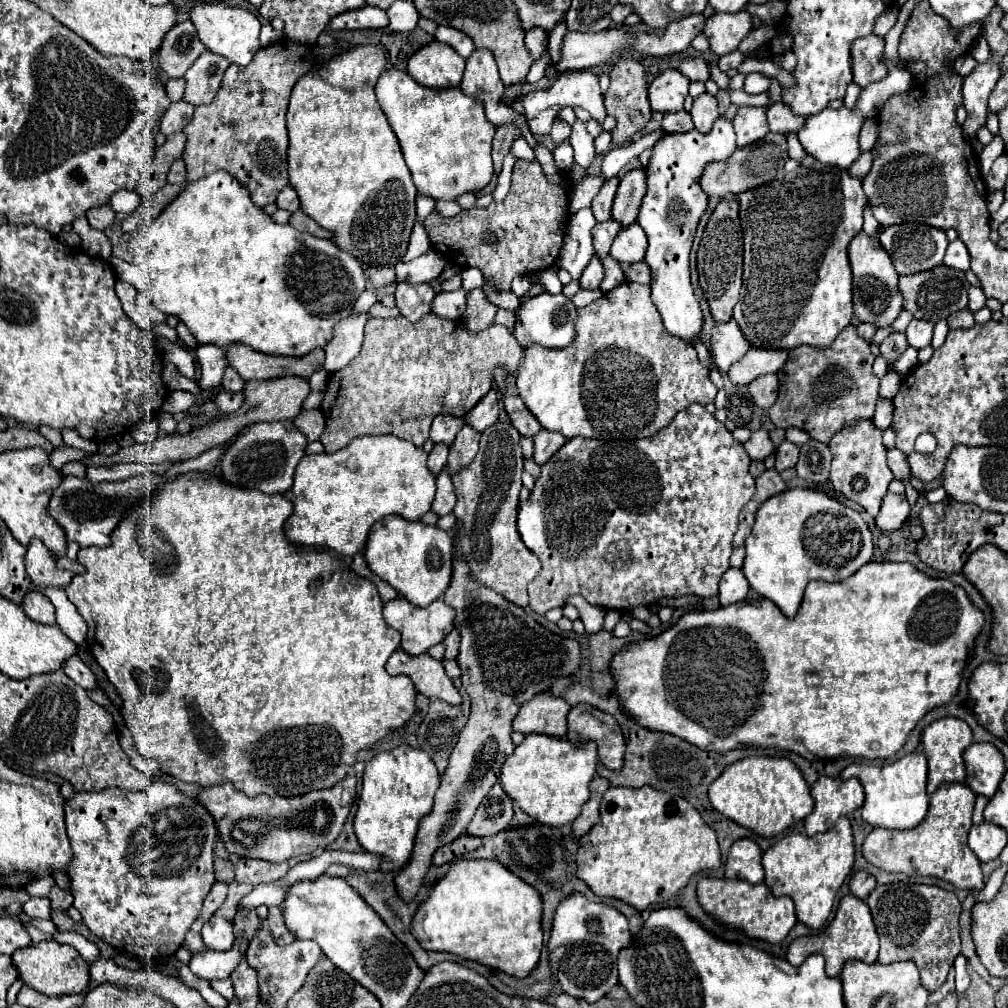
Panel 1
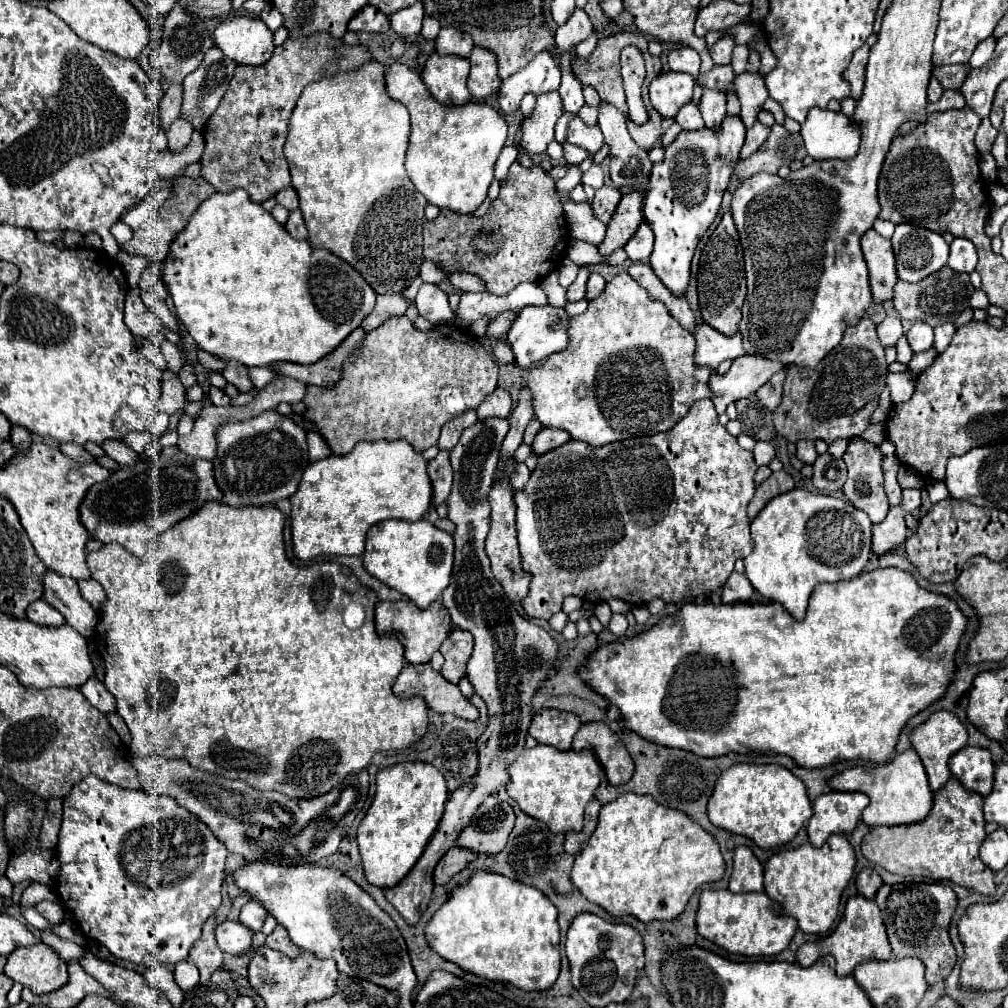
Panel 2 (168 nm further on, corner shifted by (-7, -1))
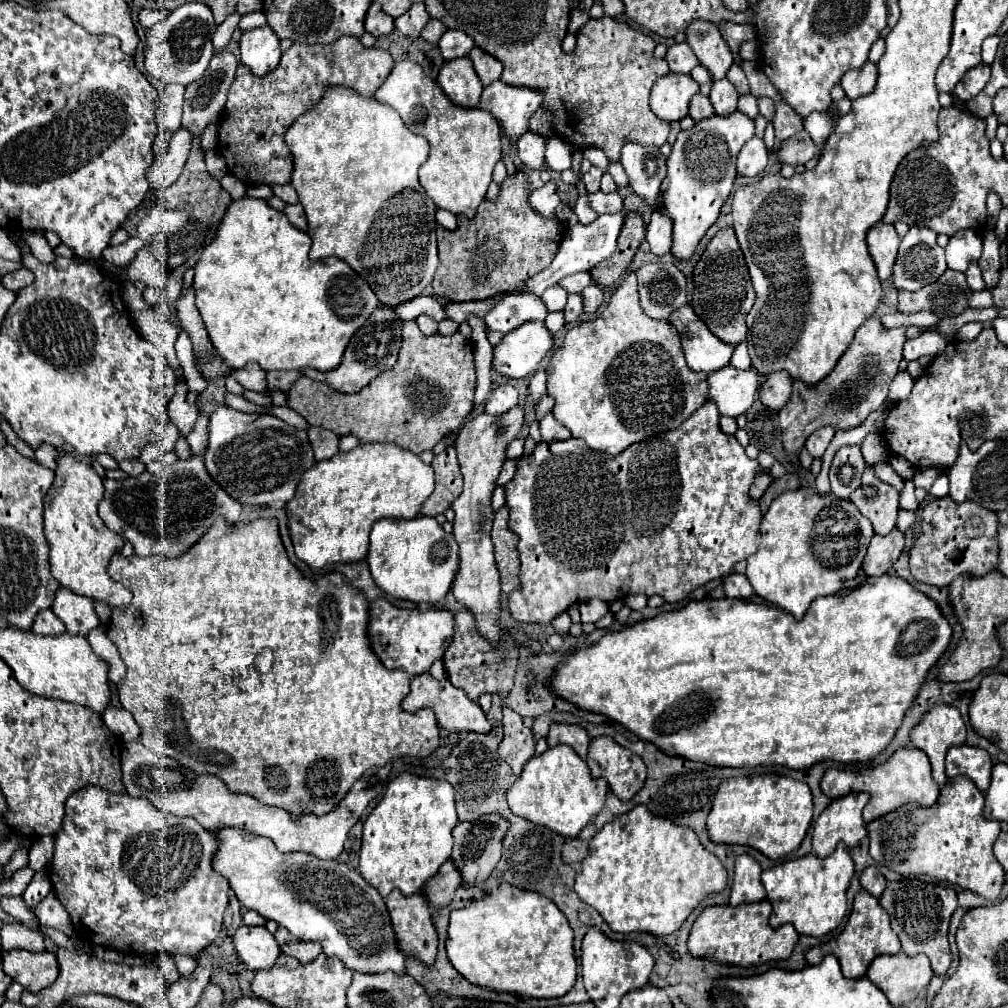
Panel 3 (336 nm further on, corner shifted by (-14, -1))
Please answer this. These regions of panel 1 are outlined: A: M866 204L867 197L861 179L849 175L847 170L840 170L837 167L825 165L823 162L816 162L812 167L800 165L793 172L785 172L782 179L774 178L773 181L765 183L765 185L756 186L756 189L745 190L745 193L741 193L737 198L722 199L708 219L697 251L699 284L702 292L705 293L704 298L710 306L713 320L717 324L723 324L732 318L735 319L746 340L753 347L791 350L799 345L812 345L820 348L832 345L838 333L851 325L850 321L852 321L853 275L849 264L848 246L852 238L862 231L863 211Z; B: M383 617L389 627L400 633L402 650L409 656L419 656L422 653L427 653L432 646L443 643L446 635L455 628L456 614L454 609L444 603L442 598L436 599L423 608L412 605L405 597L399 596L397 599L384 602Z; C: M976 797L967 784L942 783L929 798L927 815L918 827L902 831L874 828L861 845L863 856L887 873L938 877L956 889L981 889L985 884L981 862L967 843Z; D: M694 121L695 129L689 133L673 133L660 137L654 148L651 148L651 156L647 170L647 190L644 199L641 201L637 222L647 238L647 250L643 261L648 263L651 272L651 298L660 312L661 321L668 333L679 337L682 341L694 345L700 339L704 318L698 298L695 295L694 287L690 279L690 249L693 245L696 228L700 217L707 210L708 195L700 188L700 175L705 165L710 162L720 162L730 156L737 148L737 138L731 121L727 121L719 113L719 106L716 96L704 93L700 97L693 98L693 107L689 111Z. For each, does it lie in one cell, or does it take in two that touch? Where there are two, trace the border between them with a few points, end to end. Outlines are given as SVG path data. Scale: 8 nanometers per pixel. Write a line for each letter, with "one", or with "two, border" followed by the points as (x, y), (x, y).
A: two, border (737, 198), (743, 239), (742, 283), (733, 306), (733, 317)
B: one
C: one
D: two, border (721, 114), (707, 132), (702, 133), (695, 127)

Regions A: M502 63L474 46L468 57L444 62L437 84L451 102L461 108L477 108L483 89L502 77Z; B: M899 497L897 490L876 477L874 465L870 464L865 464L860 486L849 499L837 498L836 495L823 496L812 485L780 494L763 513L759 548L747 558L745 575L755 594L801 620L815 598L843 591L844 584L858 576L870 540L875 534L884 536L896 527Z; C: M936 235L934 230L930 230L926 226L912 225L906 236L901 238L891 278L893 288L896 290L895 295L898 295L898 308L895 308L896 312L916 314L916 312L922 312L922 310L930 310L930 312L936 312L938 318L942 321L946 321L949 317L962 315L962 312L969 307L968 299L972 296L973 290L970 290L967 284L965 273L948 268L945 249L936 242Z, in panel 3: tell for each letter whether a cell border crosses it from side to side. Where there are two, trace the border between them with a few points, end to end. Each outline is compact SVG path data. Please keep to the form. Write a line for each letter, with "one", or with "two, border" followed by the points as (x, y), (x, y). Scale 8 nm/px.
A: two, border (469, 56), (475, 74), (484, 87)
B: two, border (849, 498), (870, 522), (875, 533)
C: two, border (948, 268), (935, 280), (919, 289), (914, 291), (900, 289), (896, 291)

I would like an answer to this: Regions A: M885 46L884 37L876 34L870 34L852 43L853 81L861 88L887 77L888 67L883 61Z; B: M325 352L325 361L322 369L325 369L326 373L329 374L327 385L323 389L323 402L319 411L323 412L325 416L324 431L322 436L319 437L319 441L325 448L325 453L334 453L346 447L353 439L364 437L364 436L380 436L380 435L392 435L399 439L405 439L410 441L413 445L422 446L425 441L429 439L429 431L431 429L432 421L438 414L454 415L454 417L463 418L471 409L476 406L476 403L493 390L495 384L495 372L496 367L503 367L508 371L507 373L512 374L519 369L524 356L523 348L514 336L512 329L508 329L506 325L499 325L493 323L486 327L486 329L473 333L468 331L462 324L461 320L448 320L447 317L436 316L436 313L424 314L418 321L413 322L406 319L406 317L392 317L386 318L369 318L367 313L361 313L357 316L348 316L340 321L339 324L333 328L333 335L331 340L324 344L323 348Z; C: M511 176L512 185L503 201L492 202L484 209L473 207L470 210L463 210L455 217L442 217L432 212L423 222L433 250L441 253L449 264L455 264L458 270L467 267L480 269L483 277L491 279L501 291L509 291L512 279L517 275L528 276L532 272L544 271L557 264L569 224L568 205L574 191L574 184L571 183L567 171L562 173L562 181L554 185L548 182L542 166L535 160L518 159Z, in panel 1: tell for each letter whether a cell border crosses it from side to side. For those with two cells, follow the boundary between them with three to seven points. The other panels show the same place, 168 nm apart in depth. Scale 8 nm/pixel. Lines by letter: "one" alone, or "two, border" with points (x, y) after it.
A: one
B: two, border (369, 318), (364, 325), (362, 341), (357, 354), (342, 368), (329, 374)
C: one

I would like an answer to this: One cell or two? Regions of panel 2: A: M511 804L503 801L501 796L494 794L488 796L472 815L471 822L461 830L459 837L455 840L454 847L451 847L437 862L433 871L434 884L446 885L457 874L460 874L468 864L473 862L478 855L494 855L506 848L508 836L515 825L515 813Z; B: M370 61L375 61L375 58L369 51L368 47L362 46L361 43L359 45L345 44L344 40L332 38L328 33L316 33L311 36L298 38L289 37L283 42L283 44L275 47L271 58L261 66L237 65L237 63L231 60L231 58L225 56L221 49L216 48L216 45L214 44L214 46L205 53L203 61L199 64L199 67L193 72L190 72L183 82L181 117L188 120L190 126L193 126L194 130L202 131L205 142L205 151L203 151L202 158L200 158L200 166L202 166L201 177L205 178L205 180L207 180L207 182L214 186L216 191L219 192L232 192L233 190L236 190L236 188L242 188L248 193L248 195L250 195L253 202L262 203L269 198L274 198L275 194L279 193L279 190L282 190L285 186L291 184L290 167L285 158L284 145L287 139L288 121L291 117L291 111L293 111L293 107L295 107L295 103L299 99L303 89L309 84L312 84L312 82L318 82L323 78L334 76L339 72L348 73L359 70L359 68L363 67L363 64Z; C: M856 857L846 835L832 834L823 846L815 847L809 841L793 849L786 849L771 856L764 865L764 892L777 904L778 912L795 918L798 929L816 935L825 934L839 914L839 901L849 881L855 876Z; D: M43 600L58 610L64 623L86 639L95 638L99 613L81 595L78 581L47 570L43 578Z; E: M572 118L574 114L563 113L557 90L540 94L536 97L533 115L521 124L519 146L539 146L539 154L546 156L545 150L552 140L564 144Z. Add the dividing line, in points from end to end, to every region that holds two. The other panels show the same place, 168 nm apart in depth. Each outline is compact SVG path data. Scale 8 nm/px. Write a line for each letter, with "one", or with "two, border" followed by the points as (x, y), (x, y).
A: two, border (454, 846), (470, 849), (478, 854)
B: two, border (237, 65), (233, 70), (228, 87), (217, 107), (202, 127), (202, 130)
C: one
D: one
E: two, border (563, 113), (554, 124), (554, 139)

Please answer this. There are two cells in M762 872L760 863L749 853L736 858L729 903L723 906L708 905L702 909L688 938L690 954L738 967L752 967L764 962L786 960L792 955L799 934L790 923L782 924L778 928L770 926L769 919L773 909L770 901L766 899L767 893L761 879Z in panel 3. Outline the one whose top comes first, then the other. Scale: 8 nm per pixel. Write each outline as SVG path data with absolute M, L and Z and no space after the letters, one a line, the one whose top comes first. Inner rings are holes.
M749 853L741 854L736 858L733 873L732 891L729 904L754 903L766 899L766 890L762 884L763 872L760 863Z
M767 899L738 906L729 903L723 906L706 906L690 931L687 944L690 954L738 967L752 967L764 962L786 960L792 955L798 943L799 934L790 923L782 924L778 928L770 926L772 910L772 904Z

